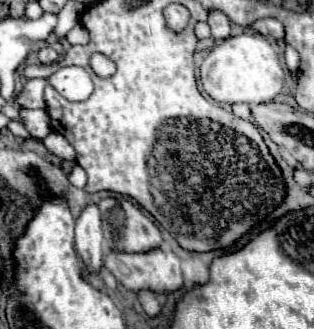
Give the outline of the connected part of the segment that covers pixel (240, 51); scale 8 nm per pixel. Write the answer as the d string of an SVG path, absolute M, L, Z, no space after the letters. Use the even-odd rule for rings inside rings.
M240 34L222 40L216 44L200 66L202 86L216 102L222 104L260 104L274 100L282 86L296 85L292 81L290 71L286 67L284 52L286 43L277 40L273 43L262 34Z

